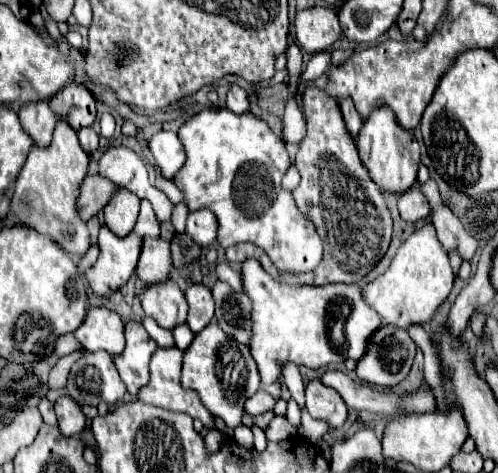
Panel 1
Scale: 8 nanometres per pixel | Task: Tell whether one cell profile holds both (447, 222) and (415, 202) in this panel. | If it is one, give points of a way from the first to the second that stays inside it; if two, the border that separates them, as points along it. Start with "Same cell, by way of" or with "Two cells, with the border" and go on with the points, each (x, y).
Two cells, with the border (419, 186), (421, 193), (424, 193), (424, 196), (428, 199), (429, 205), (431, 206), (431, 216)

